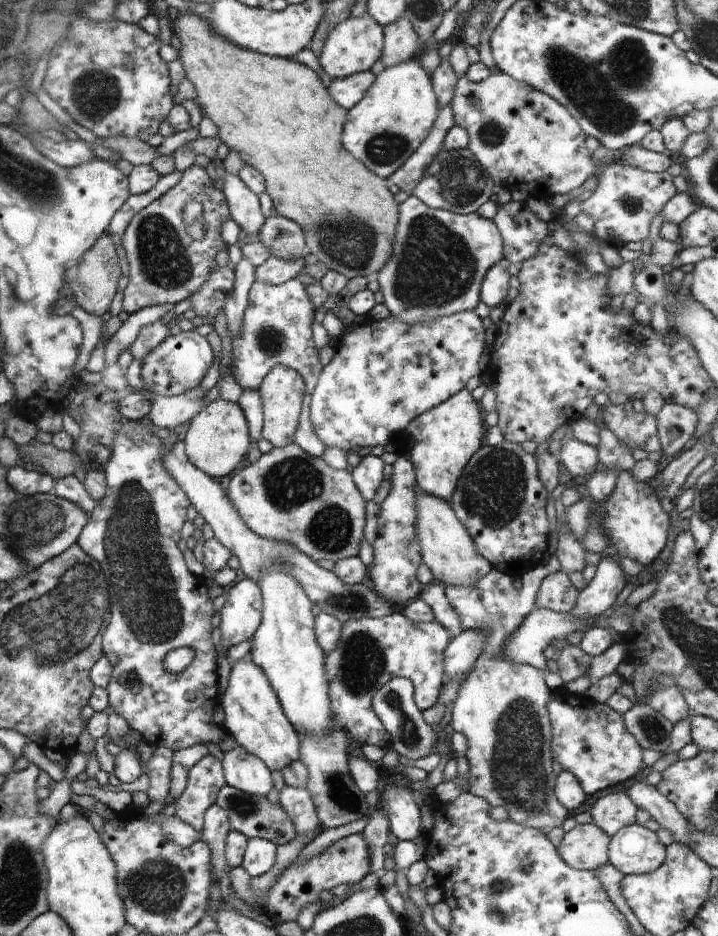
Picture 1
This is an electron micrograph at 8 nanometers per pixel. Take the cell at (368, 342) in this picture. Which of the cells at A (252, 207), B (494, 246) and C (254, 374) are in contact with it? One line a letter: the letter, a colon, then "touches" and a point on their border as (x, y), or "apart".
A: apart
B: touches (432, 319)
C: touches (309, 411)

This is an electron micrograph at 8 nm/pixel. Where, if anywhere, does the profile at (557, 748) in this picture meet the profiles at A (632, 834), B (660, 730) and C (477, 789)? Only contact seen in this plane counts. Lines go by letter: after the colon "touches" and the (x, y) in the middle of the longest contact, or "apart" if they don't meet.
A: apart
B: touches (629, 732)
C: touches (549, 726)

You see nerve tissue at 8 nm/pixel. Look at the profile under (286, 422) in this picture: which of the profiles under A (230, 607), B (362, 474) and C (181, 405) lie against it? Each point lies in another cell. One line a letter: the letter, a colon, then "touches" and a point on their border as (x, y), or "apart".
A: apart
B: apart
C: apart

